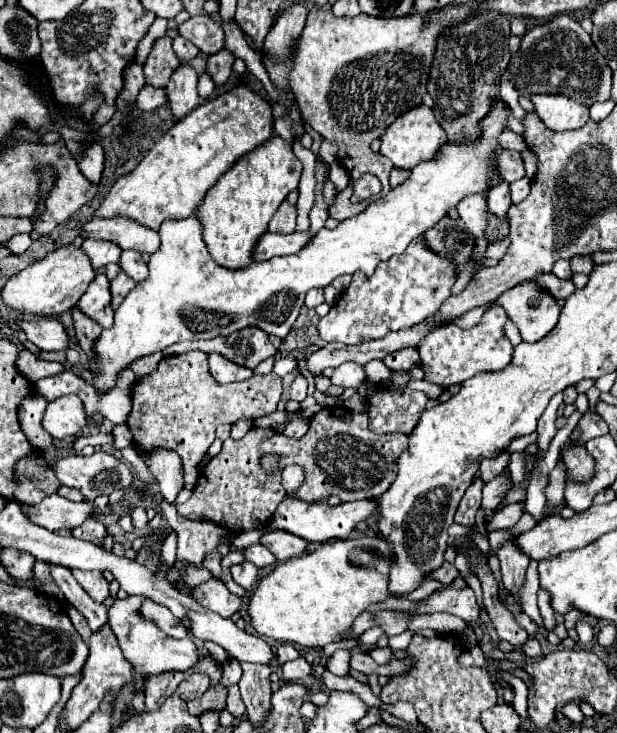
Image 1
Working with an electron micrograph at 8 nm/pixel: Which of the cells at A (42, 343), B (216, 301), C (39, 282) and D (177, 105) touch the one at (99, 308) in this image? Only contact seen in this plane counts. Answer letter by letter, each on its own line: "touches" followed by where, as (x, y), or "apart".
A: apart
B: touches (112, 322)
C: touches (86, 288)
D: apart

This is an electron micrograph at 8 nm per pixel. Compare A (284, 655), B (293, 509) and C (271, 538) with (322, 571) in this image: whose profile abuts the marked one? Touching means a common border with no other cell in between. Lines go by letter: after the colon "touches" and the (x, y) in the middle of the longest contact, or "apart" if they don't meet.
A: touches (291, 644)
B: touches (337, 539)
C: touches (290, 558)

